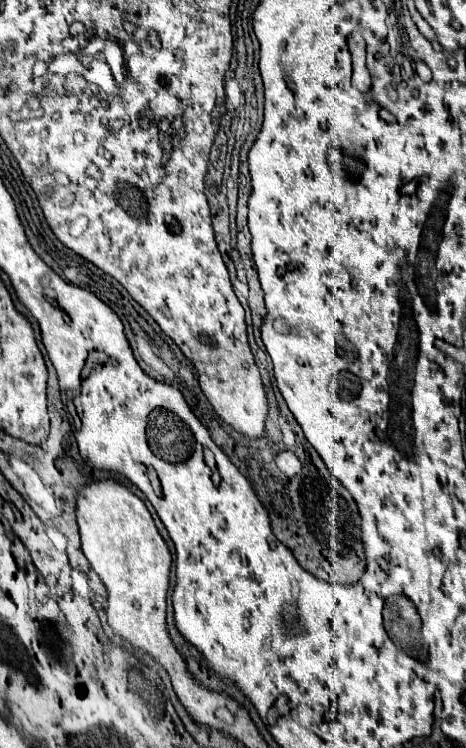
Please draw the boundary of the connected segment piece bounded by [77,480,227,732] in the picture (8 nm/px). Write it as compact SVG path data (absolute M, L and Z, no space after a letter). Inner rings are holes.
M97 480L93 484L83 484L77 490L77 524L81 534L81 550L107 586L107 618L111 628L121 638L129 640L135 648L151 654L167 670L177 698L183 702L195 722L225 732L227 724L215 716L215 710L225 698L203 688L191 676L185 660L177 652L167 632L165 598L169 588L171 552L157 532L143 500L115 480Z

